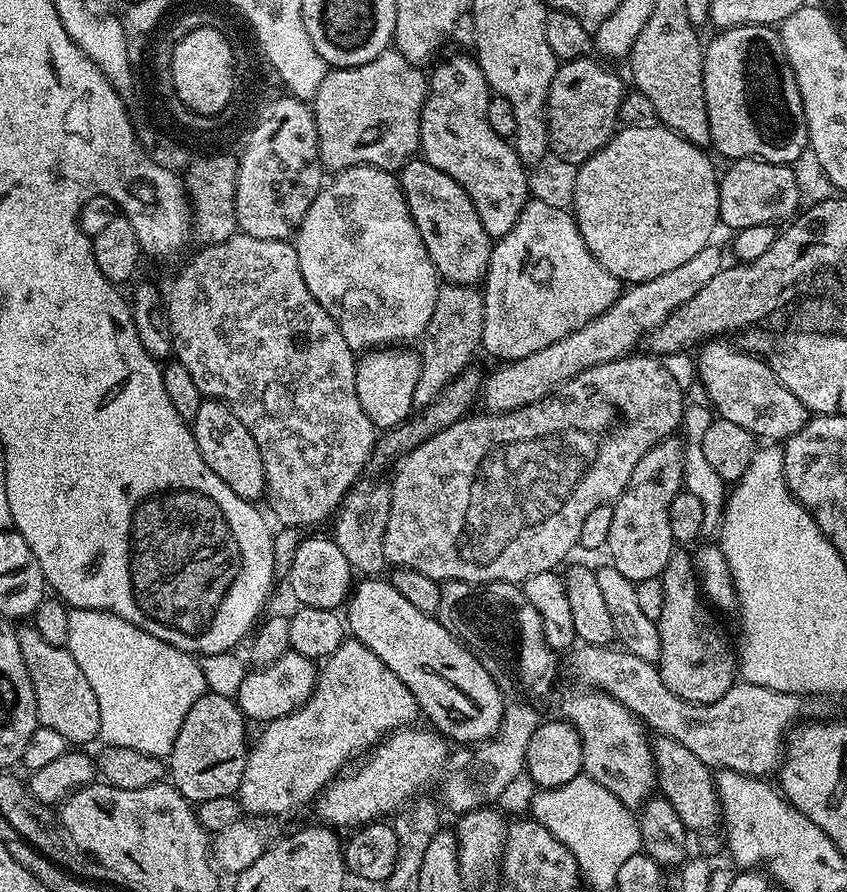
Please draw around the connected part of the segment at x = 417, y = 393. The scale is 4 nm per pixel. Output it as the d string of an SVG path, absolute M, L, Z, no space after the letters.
M440 284L438 298L434 302L434 314L424 327L424 334L418 344L420 369L418 383L414 385L414 405L424 408L455 378L469 367L474 352L480 352L482 345L482 318L484 317L484 293L470 284Z

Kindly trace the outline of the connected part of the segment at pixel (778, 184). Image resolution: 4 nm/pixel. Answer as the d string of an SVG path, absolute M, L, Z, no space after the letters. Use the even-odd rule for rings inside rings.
M736 158L731 161L728 169L723 169L719 177L718 206L720 207L720 224L723 227L739 230L746 226L779 225L780 220L788 222L801 211L802 195L796 181L796 172L787 164L775 164L769 160L753 160L751 158Z

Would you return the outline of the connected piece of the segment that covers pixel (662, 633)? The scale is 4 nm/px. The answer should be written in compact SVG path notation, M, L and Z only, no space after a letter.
M684 550L673 551L670 562L659 576L663 591L661 617L656 620L658 642L662 642L658 667L662 682L674 690L678 698L695 704L718 702L738 680L738 656L734 644L716 625L709 605L701 591L696 566L691 555Z

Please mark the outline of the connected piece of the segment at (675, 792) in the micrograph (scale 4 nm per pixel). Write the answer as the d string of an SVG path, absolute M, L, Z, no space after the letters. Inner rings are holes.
M657 735L651 741L652 757L656 763L659 793L674 806L685 828L696 832L708 832L721 823L720 806L716 798L713 769L708 768L693 752L686 750L674 738Z

